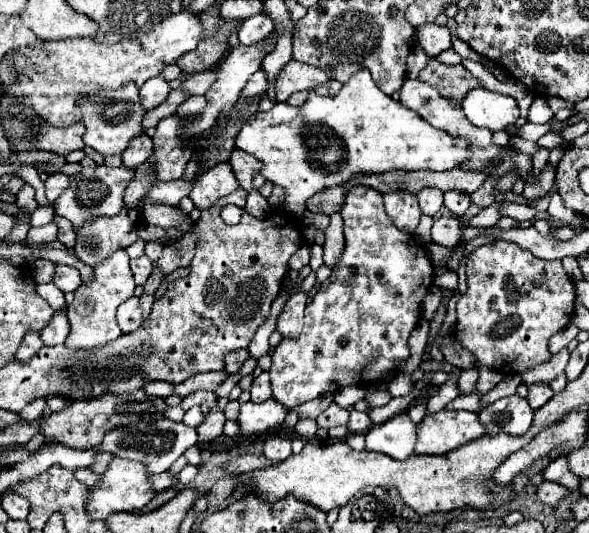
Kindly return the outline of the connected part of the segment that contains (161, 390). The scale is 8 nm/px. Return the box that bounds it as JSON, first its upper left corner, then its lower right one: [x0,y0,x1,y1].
[143,381,173,397]

